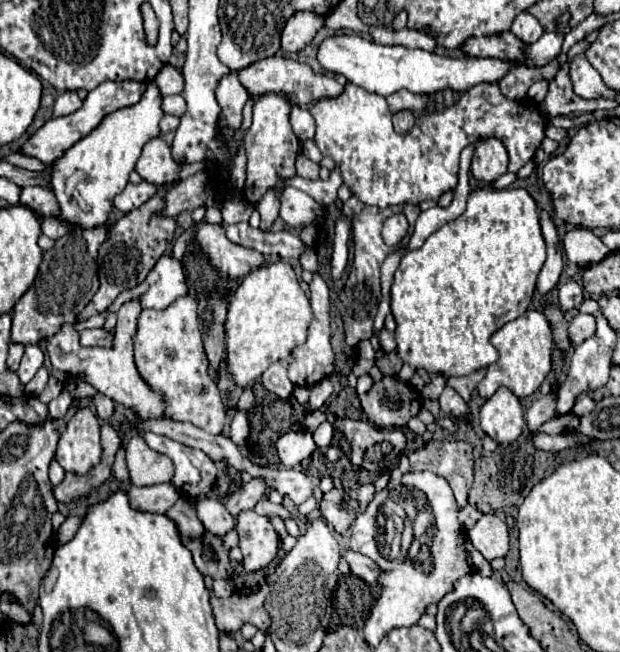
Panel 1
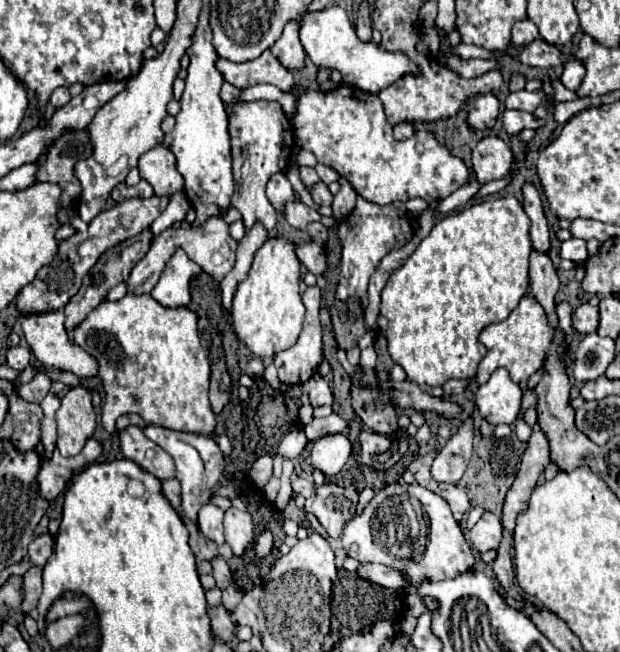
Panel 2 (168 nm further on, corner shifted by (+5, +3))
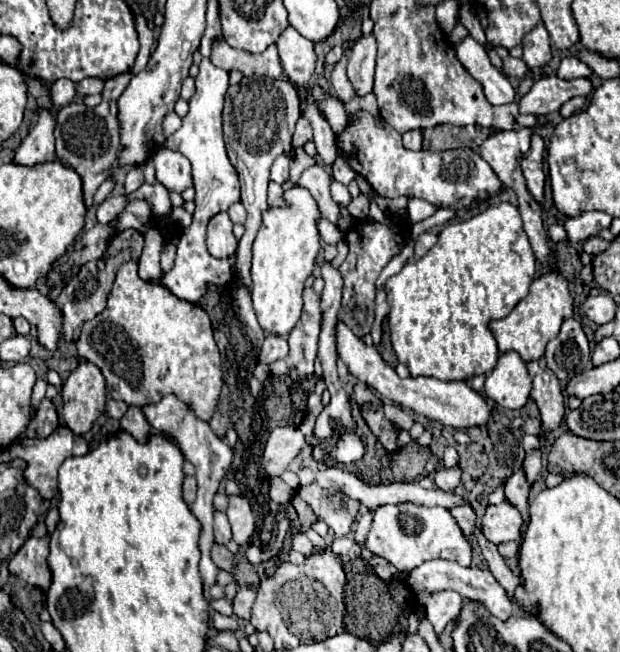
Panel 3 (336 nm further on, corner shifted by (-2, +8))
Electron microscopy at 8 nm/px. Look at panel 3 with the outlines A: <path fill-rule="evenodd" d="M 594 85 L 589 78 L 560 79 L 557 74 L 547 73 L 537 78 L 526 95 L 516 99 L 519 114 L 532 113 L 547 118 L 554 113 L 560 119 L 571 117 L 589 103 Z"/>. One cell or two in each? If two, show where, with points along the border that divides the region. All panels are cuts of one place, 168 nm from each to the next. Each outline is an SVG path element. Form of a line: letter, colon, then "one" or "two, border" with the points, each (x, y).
A: two, border (588, 97), (586, 95), (573, 96), (559, 109), (558, 114)

